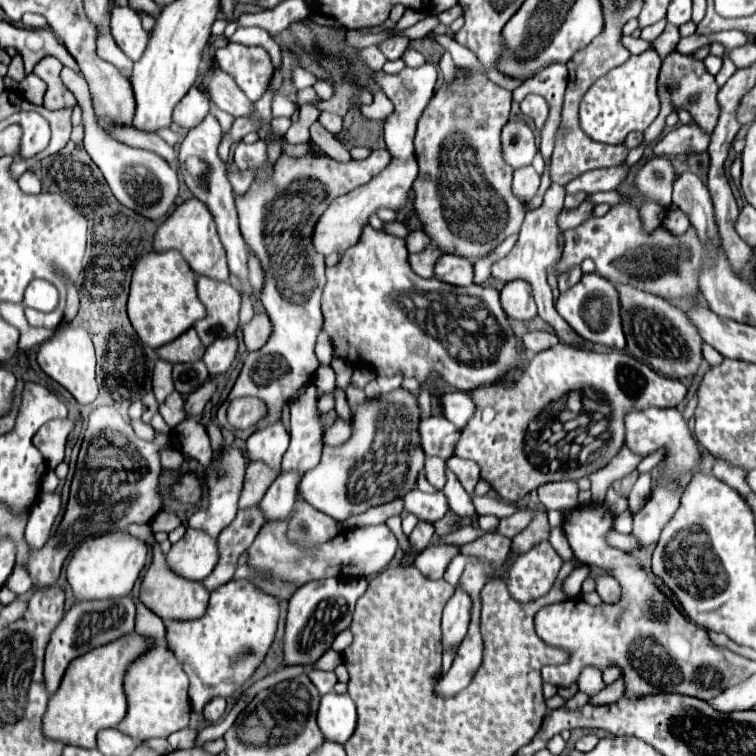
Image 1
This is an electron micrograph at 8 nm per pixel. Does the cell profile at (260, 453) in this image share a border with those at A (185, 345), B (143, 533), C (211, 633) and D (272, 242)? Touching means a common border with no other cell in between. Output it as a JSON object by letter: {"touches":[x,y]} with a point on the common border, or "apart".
{"A":"apart","B":"apart","C":"apart","D":{"touches":[272,423]}}

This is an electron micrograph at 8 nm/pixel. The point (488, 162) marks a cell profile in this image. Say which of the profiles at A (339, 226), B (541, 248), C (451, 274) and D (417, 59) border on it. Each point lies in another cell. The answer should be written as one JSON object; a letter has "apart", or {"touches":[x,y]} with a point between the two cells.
{"A":{"touches":[413,141]},"B":{"touches":[522,223]},"C":{"touches":[451,254]},"D":"apart"}

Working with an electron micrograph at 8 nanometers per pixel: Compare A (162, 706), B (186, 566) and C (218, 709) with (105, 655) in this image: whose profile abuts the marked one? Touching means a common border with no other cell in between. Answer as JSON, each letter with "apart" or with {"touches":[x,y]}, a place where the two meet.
{"A":{"touches":[122,682]},"B":"apart","C":"apart"}

